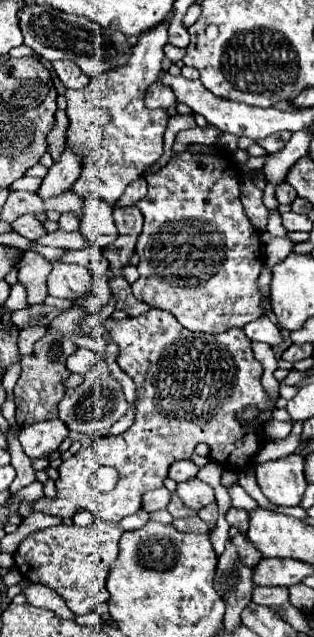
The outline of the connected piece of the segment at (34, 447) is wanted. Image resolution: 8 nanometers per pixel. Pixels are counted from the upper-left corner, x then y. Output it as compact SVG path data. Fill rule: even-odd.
M60 418L36 422L28 428L20 430L20 442L28 458L46 458L50 452L54 452L64 438L68 436L68 428Z

